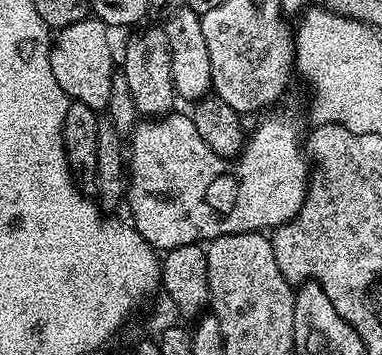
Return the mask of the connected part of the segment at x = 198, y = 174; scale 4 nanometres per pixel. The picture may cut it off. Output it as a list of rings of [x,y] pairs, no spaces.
[[[169,112],[156,120],[138,121],[131,135],[133,150],[131,146],[127,158],[127,206],[129,202],[129,210],[133,213],[131,222],[154,250],[164,252],[212,239],[215,234],[213,218],[217,218],[216,229],[220,233],[252,234],[282,226],[295,217],[305,202],[311,166],[303,149],[303,130],[301,134],[291,115],[273,114],[263,119],[251,130],[240,154],[224,158],[203,144],[203,136],[195,132],[195,124],[188,113],[175,113]]]

